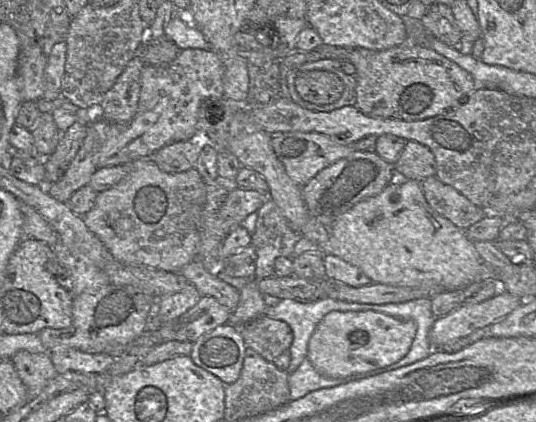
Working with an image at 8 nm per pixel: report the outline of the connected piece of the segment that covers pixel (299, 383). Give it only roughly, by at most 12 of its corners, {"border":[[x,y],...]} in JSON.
{"border":[[306,357],[288,376],[289,400],[310,392],[358,381],[383,371],[378,368],[344,378],[317,372]]}

